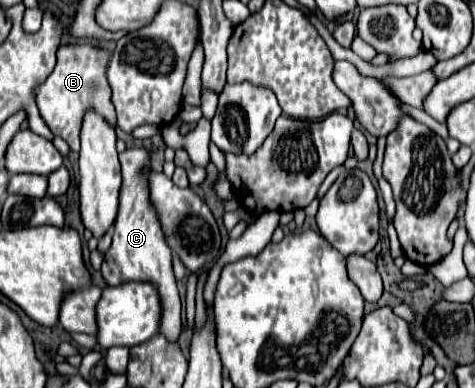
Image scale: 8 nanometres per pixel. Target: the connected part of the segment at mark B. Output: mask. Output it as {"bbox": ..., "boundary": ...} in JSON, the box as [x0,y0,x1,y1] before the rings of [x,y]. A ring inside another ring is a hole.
{"bbox":[37,43,116,151],"boundary":[[[89,43],[61,45],[57,51],[57,65],[53,73],[37,89],[37,107],[41,111],[41,117],[45,119],[53,135],[59,135],[63,141],[67,141],[71,151],[79,151],[79,131],[83,123],[83,113],[87,113],[87,109],[95,109],[95,113],[103,115],[115,127],[116,112],[109,101],[111,89],[105,79],[105,69],[109,61],[111,51],[107,49],[93,47]]]}

